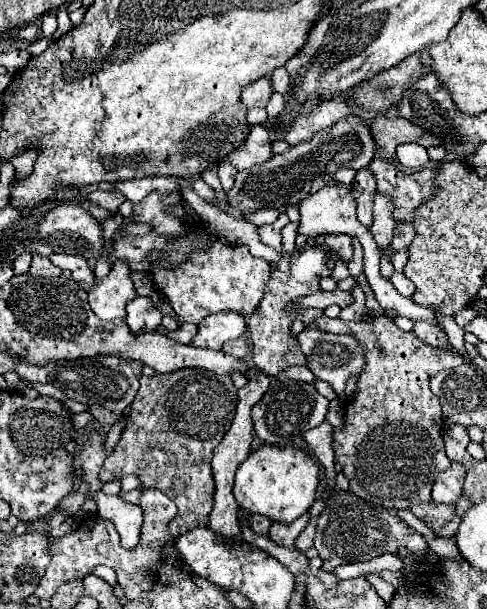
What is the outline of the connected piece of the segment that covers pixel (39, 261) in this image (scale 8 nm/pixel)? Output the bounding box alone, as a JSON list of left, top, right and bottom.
[29,255,61,277]

